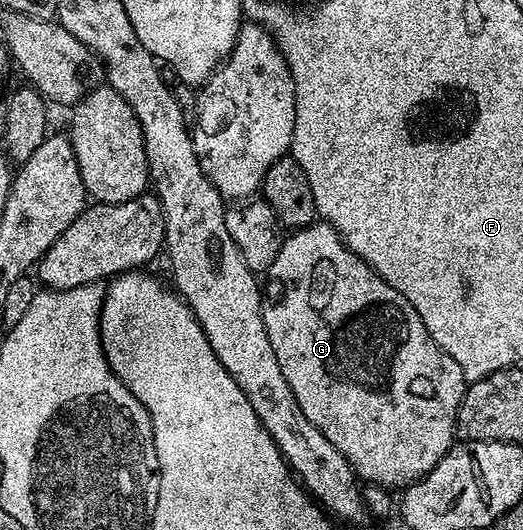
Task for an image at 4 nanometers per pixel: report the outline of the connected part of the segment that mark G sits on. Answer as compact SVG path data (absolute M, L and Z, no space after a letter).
M316 220L304 230L296 230L288 233L279 243L277 260L273 260L269 271L271 279L265 282L263 296L263 319L265 320L265 332L269 332L269 340L273 344L273 353L277 356L277 364L281 364L281 372L285 380L297 396L297 404L301 404L301 412L309 416L309 420L349 460L349 464L355 470L356 475L364 483L372 486L386 486L388 488L406 488L421 479L436 466L440 460L451 451L457 441L455 421L461 408L463 392L468 388L468 381L463 377L461 368L457 368L457 362L453 356L449 356L429 336L421 316L409 304L405 296L399 294L398 289L392 286L388 279L377 276L377 272L365 260L361 260L351 251L351 247L343 243L340 231L334 230L325 220Z

